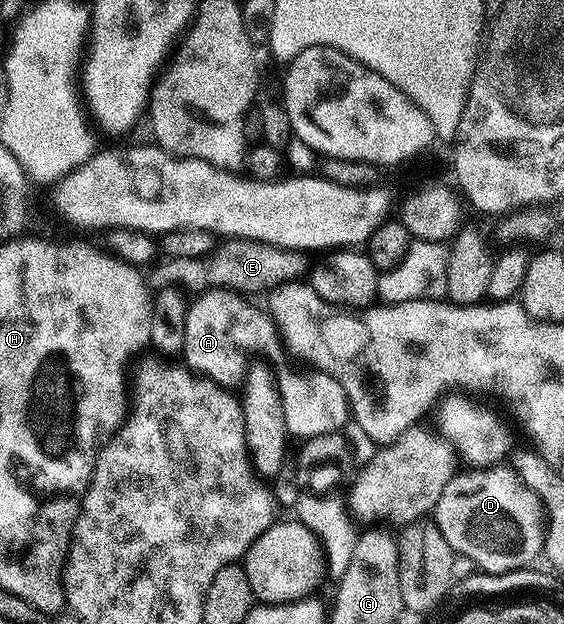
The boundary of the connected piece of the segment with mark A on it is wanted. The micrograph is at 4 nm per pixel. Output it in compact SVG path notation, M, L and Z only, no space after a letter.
M207 289L194 300L187 306L185 343L181 354L182 364L192 373L208 377L210 381L216 381L224 387L238 386L252 360L251 352L260 349L267 356L275 357L275 379L279 382L279 391L283 395L285 423L292 438L306 439L313 435L336 433L348 424L349 406L341 383L337 383L337 379L333 379L328 373L298 373L291 369L287 362L288 354L270 312L250 305L247 302L250 300L234 289Z

